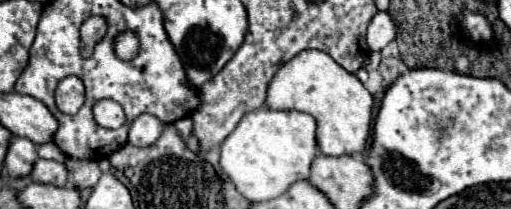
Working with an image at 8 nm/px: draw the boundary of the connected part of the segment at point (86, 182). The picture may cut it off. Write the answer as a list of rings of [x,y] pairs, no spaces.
[[[68,158],[66,160],[66,168],[68,168],[68,182],[78,188],[94,188],[96,182],[100,180],[102,172],[98,168],[98,162],[94,160],[76,160],[76,158]]]

